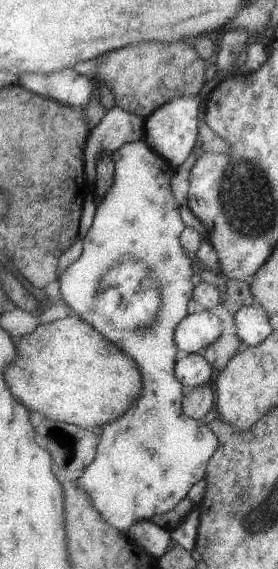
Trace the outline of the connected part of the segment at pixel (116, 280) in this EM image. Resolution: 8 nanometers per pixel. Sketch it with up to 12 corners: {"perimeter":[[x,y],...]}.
{"perimeter":[[111,158],[61,300],[128,356],[140,397],[79,473],[119,532],[205,476],[175,325],[194,285],[170,164]]}

